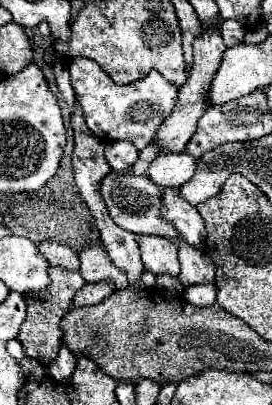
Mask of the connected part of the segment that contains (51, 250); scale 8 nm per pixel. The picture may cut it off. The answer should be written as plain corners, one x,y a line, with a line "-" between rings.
41,242
37,248
51,264
59,264
69,272
79,270
79,256
69,246
61,246
57,242

